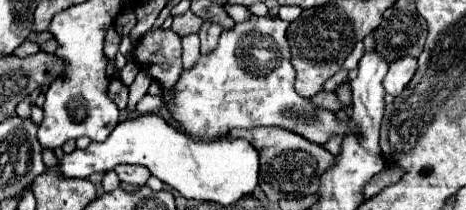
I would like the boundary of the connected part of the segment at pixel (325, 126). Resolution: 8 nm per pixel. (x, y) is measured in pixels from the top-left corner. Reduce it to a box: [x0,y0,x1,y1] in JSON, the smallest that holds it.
[165,16,351,146]

